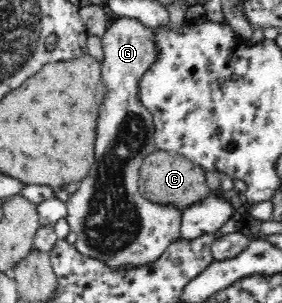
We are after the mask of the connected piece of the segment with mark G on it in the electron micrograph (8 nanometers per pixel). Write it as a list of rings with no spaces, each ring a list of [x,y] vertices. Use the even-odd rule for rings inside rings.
[[[117,16],[115,19],[112,19],[107,24],[104,34],[101,36],[101,43],[103,48],[104,57],[101,60],[102,68],[102,78],[108,86],[108,96],[104,98],[102,102],[102,110],[100,110],[100,120],[98,120],[98,138],[96,138],[96,162],[92,164],[90,168],[90,176],[86,176],[82,182],[76,188],[76,191],[72,192],[69,196],[69,199],[65,202],[67,208],[67,218],[65,219],[70,226],[70,230],[75,232],[77,235],[77,240],[75,242],[75,247],[78,251],[84,253],[84,255],[92,256],[94,258],[100,258],[108,265],[116,268],[123,267],[124,265],[130,264],[132,267],[138,267],[140,265],[151,263],[153,260],[156,260],[163,252],[172,244],[176,242],[181,236],[181,223],[182,223],[182,209],[178,206],[153,206],[152,202],[146,200],[139,193],[139,168],[142,166],[143,159],[150,154],[153,154],[157,151],[155,144],[155,127],[153,124],[152,115],[148,113],[146,108],[142,107],[142,102],[139,99],[139,82],[142,75],[158,60],[160,56],[160,47],[156,43],[156,32],[157,29],[148,26],[147,24],[142,23],[138,19],[134,19],[128,16]]]

